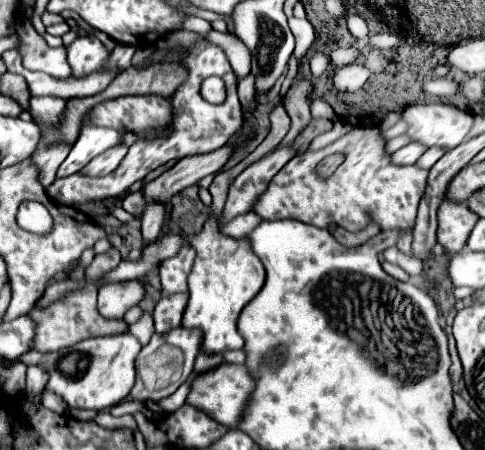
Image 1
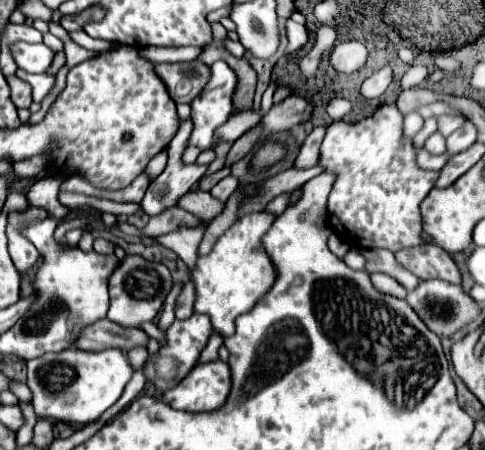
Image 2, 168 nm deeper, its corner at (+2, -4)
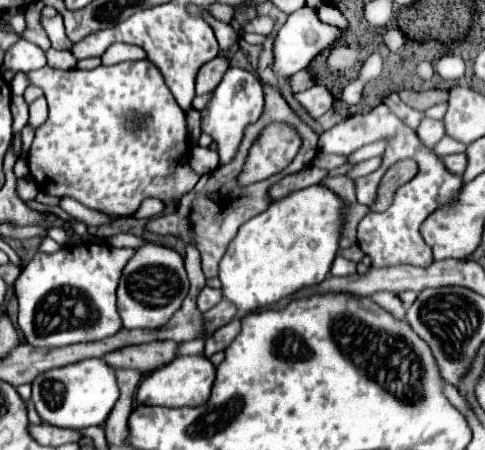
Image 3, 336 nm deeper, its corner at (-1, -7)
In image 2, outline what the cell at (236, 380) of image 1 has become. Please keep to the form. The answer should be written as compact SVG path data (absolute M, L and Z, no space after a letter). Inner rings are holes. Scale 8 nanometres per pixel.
M215 360L197 364L189 376L173 390L163 392L165 404L185 412L213 412L225 404L231 392L231 368Z

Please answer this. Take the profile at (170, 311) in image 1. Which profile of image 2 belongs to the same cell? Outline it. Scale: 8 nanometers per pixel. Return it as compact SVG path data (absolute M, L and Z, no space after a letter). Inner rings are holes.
M187 282L181 290L181 294L177 296L177 304L175 304L175 316L179 320L185 320L193 314L193 300L195 300L195 288L191 282Z

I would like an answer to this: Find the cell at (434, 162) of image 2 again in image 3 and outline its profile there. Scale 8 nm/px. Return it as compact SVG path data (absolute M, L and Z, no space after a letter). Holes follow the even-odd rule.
M456 153L456 155L446 155L444 157L444 165L450 173L456 173L456 175L462 175L464 173L464 167L468 165L468 159L464 153Z

